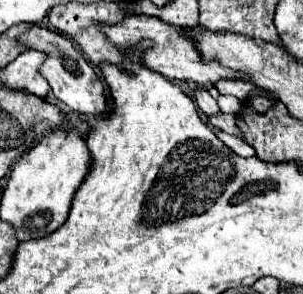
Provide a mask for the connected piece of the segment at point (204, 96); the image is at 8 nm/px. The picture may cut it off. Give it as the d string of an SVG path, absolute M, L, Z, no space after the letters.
M203 86L193 88L191 96L193 96L197 108L199 108L203 114L219 114L219 106L217 106L215 98L213 98L213 96L203 88Z

